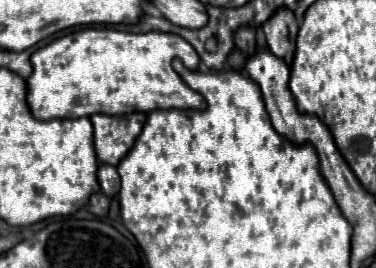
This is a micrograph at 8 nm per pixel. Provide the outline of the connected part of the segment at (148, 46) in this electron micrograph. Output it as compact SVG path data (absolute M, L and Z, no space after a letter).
M82 29L82 31L74 31L68 33L40 49L36 49L30 57L32 61L32 75L28 77L28 107L32 111L32 115L36 119L48 121L48 119L78 119L78 117L90 117L94 113L104 113L104 115L124 115L124 113L134 113L134 111L154 111L154 109L204 109L204 99L200 97L200 93L188 89L188 85L184 85L184 81L180 81L178 73L172 69L172 59L180 57L184 61L184 65L188 65L188 69L198 69L200 65L200 57L198 53L192 49L192 45L188 45L188 41L184 41L178 35L172 33L160 33L160 31L150 31L150 33L126 33L126 31L116 31L116 29Z

